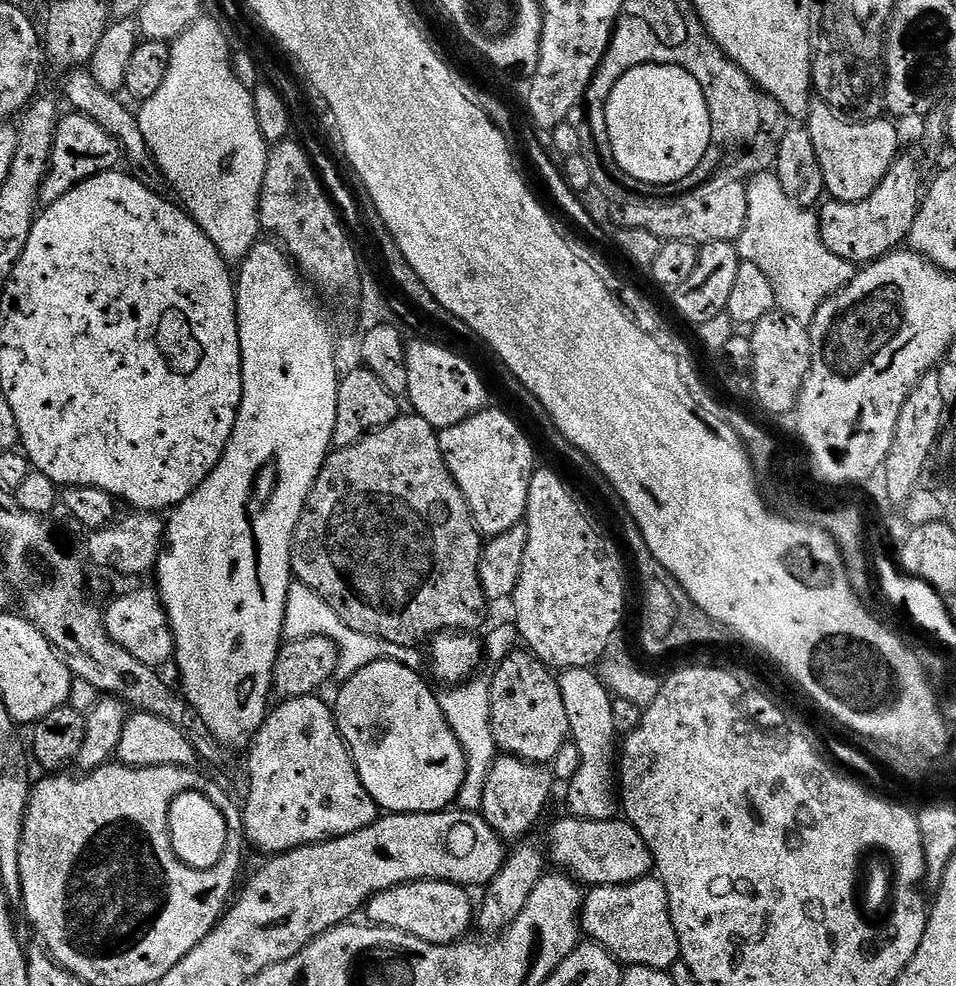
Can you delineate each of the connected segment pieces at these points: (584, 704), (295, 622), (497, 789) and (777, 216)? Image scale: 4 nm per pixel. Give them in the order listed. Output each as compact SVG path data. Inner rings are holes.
M592 668L562 672L564 701L570 718L570 736L582 754L578 774L567 781L568 808L577 820L606 822L618 816L618 733L614 730L614 696ZM617 740L617 744L616 744Z
M294 580L287 592L286 614L283 620L284 637L288 640L301 640L306 637L324 637L334 642L339 651L338 666L336 667L335 679L339 683L349 680L358 670L376 661L397 661L408 668L419 669L420 650L417 647L402 647L394 642L386 642L385 639L374 638L373 635L358 634L341 622L338 614L331 609L330 604L314 590L310 590L304 583Z
M507 754L497 755L486 782L486 794L482 794L479 815L500 835L505 842L520 842L540 820L548 799L552 796L554 777L543 764L532 764Z
M775 171L760 172L747 181L746 226L735 241L743 263L758 266L776 291L776 308L797 322L811 325L814 314L826 298L852 281L853 265L847 264L822 242L820 218L815 211L798 206L786 198Z

